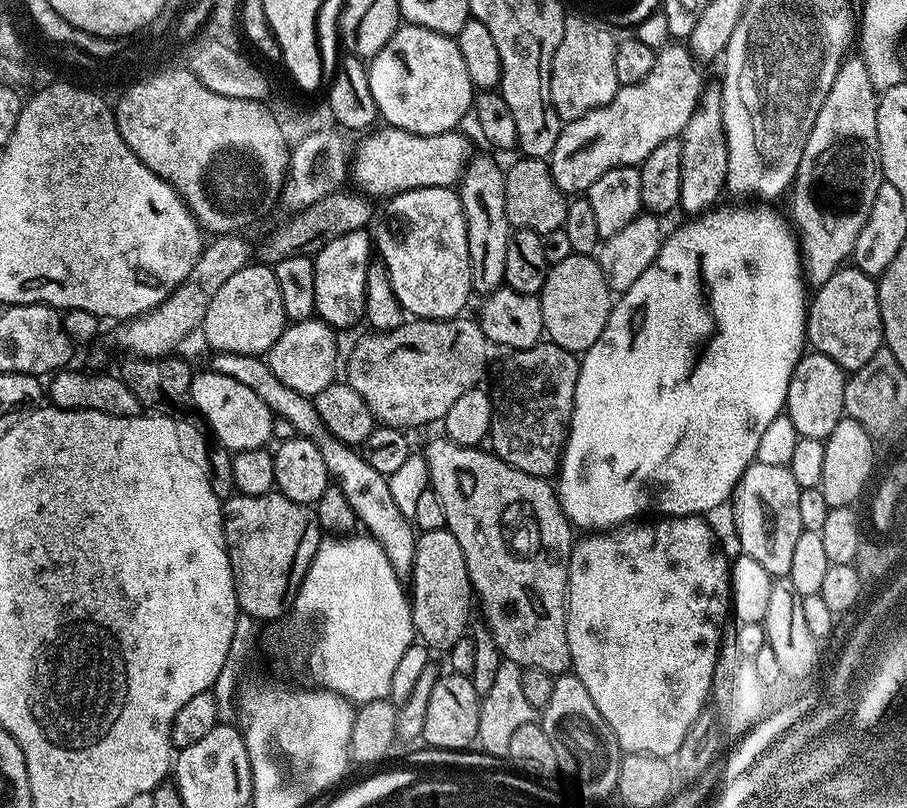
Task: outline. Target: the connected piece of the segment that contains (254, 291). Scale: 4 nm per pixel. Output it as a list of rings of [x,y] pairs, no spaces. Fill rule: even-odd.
[[[251,262],[236,274],[225,280],[219,281],[220,288],[211,293],[208,308],[202,319],[202,330],[209,344],[216,352],[233,352],[234,354],[250,354],[263,357],[278,342],[278,338],[284,333],[286,317],[282,306],[282,290],[278,290],[275,271],[263,262]]]

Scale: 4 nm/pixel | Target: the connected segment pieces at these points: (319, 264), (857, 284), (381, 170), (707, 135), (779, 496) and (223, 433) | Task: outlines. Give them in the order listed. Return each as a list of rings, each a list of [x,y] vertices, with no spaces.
[[[367,231],[342,234],[324,245],[314,256],[315,315],[333,329],[348,328],[364,320],[366,274],[374,256],[374,244]]]
[[[842,266],[824,283],[815,289],[816,297],[810,300],[806,308],[806,340],[815,351],[833,360],[845,373],[857,372],[884,344],[884,327],[880,317],[880,299],[878,298],[878,284],[873,277],[866,275],[854,266]]]
[[[381,127],[381,132],[373,131],[365,142],[363,156],[357,161],[356,171],[362,183],[374,192],[384,190],[385,197],[391,198],[398,192],[409,192],[415,188],[452,188],[461,183],[469,167],[472,148],[460,130],[415,136],[401,128]]]
[[[709,87],[682,133],[682,186],[678,208],[688,218],[696,218],[709,211],[728,183],[728,143],[724,133],[723,105],[721,89]]]
[[[751,463],[730,497],[730,511],[736,518],[743,555],[754,558],[774,578],[787,577],[794,546],[804,531],[798,515],[801,488],[788,467]]]
[[[211,370],[197,371],[190,386],[192,395],[191,407],[197,408],[204,415],[206,423],[212,427],[212,432],[225,444],[232,448],[233,453],[263,448],[273,439],[271,410],[250,390],[242,386],[242,382],[234,382],[234,378],[226,378],[226,374],[218,374]]]

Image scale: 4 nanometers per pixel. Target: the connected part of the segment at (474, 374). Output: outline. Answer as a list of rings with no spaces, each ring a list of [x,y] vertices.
[[[467,315],[453,316],[451,320],[426,320],[412,318],[402,326],[389,332],[372,332],[356,344],[352,357],[348,360],[346,382],[370,406],[373,417],[381,425],[389,428],[408,430],[411,424],[432,424],[443,421],[446,410],[466,390],[481,383],[488,368],[490,345],[475,319],[467,320]]]

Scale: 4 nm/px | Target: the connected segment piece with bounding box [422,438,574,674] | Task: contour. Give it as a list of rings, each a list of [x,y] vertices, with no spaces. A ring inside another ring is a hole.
[[[447,438],[439,439],[430,441],[428,449],[422,452],[428,461],[430,488],[438,494],[438,502],[442,502],[448,531],[458,538],[458,546],[462,546],[472,587],[479,599],[480,596],[484,599],[484,610],[488,614],[486,623],[500,648],[501,657],[520,665],[521,669],[537,668],[553,674],[567,673],[570,661],[564,610],[568,557],[572,555],[574,532],[564,518],[553,485],[545,477],[531,476],[502,462],[483,447],[467,448]],[[498,479],[510,480],[516,486],[509,489],[501,485]]]

